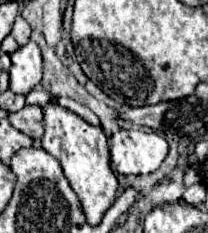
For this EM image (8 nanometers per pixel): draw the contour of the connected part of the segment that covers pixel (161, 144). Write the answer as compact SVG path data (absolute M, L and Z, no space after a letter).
M118 130L110 138L112 166L124 176L156 172L166 154L168 142L156 132Z

